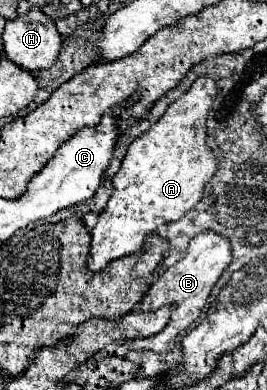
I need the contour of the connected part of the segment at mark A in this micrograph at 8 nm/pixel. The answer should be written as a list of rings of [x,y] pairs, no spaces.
[[[198,78],[148,132],[130,144],[118,174],[112,178],[114,192],[90,232],[92,246],[86,268],[100,272],[112,260],[138,252],[148,234],[162,224],[180,220],[200,202],[206,182],[216,172],[216,158],[206,146],[206,116],[214,96],[216,82]]]

